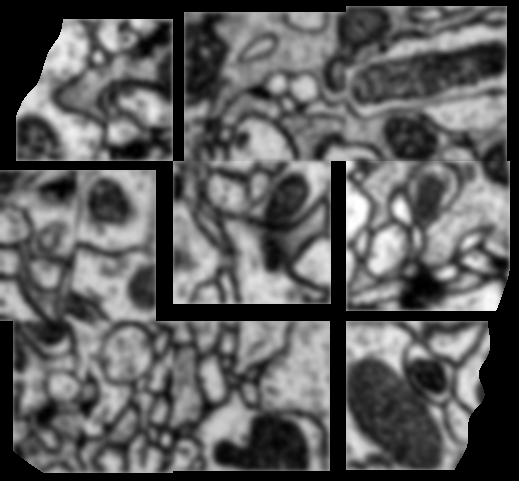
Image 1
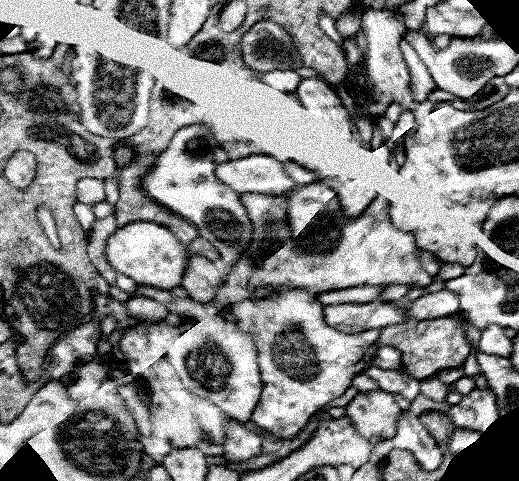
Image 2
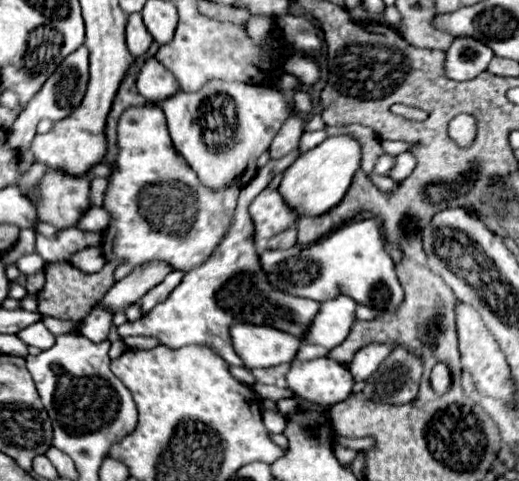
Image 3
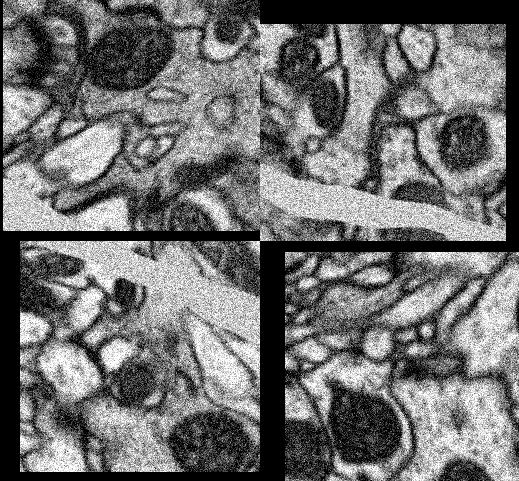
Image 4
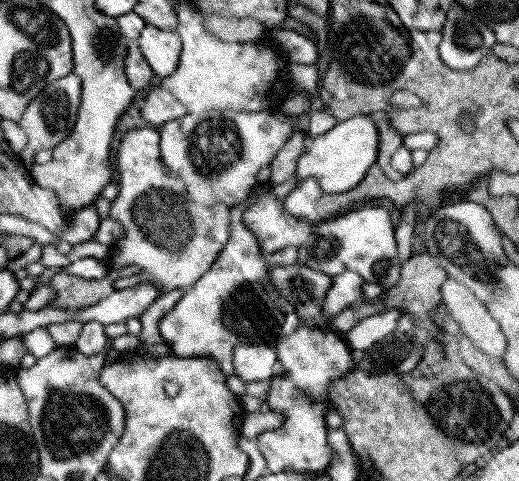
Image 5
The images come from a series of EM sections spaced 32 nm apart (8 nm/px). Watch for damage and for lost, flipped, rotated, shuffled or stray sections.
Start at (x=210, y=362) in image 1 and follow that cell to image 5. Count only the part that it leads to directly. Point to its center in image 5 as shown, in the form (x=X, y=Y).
(x=93, y=341)

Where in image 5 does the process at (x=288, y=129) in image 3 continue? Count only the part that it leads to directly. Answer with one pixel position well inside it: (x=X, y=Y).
(x=284, y=167)

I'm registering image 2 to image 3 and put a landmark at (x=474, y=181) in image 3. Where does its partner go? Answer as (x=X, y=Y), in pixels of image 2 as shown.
(x=47, y=125)

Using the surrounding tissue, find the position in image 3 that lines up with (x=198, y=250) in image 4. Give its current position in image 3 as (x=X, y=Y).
(x=447, y=269)

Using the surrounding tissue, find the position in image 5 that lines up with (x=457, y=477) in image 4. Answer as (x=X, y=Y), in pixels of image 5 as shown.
(x=172, y=447)

